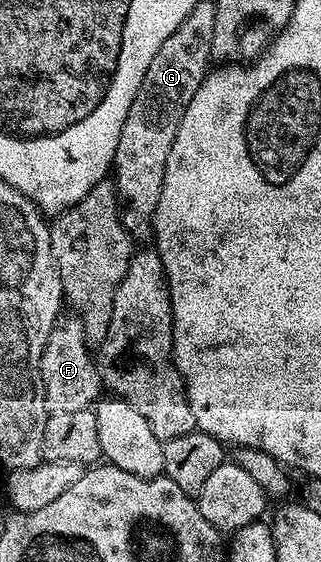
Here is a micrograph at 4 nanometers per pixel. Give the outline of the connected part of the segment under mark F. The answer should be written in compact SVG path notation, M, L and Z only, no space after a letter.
M78 317L70 318L64 318L61 325L51 330L49 341L41 353L39 372L45 389L47 405L52 412L86 411L94 408L101 395L101 380L96 356L92 348L87 345L85 329L81 321Z

